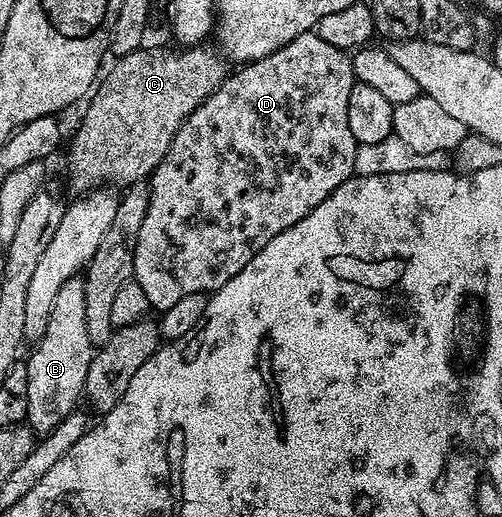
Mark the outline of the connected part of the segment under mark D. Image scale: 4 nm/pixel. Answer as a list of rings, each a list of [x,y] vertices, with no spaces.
[[[316,32],[298,34],[296,40],[284,44],[284,48],[255,62],[247,62],[235,70],[238,71],[235,74],[233,71],[224,80],[224,84],[220,84],[220,88],[212,92],[212,96],[205,98],[186,117],[184,124],[176,132],[164,160],[160,160],[160,164],[148,179],[150,187],[148,213],[145,214],[144,224],[140,224],[138,236],[134,240],[133,281],[138,282],[140,288],[144,288],[151,307],[158,312],[172,308],[172,304],[176,304],[176,300],[184,300],[184,296],[209,295],[224,284],[228,284],[228,280],[232,280],[236,272],[246,267],[252,260],[252,256],[256,256],[256,252],[260,252],[260,248],[268,244],[268,240],[292,228],[292,224],[308,216],[308,212],[312,212],[312,208],[316,208],[316,204],[320,204],[337,186],[355,177],[354,165],[360,143],[352,136],[352,128],[348,128],[348,96],[352,96],[356,79],[354,63],[347,51],[328,44],[328,40],[320,40]]]

